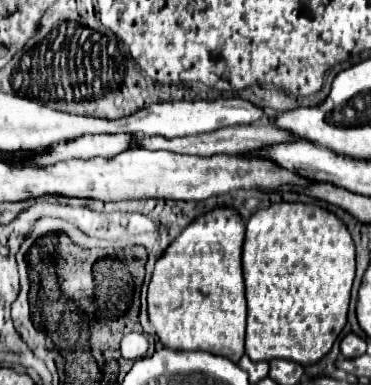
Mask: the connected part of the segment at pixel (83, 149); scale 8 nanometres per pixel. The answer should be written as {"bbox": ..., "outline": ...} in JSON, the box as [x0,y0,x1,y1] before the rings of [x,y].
{"bbox":[31,134,135,166],"outline":[[[85,134],[65,144],[59,144],[45,154],[33,156],[31,162],[37,166],[49,166],[49,164],[55,164],[59,160],[69,160],[69,158],[93,158],[93,156],[111,158],[119,152],[129,150],[131,140],[135,140],[135,136],[129,136],[129,134],[113,134],[113,136]]]}

